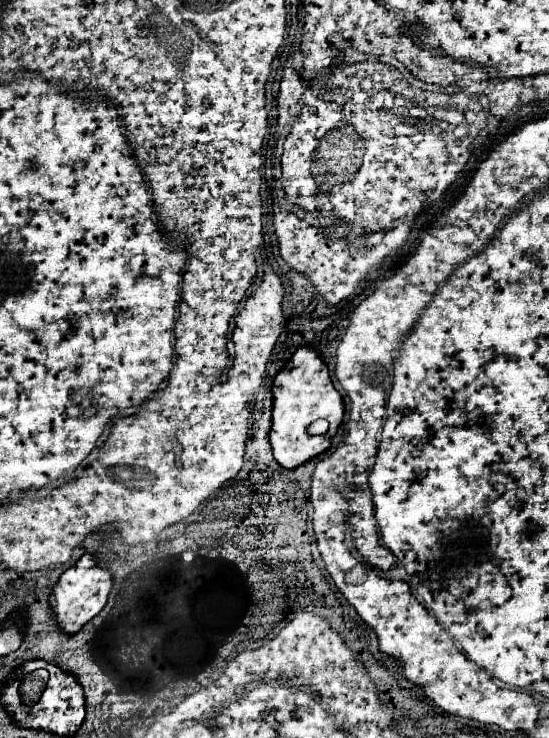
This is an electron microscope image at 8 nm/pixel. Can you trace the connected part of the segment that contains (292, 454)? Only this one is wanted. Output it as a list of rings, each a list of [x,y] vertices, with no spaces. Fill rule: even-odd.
[[[311,346],[299,348],[291,362],[275,376],[273,382],[273,412],[271,412],[271,430],[269,442],[273,448],[273,456],[285,470],[295,470],[297,466],[309,462],[331,446],[331,438],[335,436],[343,418],[343,400],[341,394],[333,388],[325,362],[317,356]],[[319,418],[329,422],[329,430],[321,436],[309,436],[307,426]]]

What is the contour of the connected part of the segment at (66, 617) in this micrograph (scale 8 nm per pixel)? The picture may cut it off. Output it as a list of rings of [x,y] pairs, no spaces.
[[[85,554],[75,566],[71,566],[69,570],[65,570],[59,578],[59,582],[55,584],[51,596],[49,596],[49,606],[53,612],[53,620],[61,626],[61,630],[65,634],[77,634],[91,618],[95,618],[103,606],[107,604],[107,596],[109,590],[113,586],[113,578],[109,574],[109,570],[99,568],[95,558],[91,554]]]

